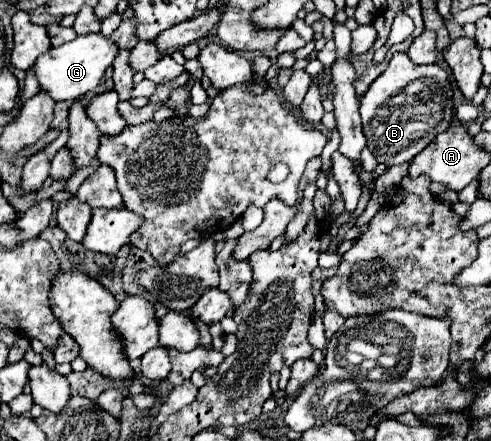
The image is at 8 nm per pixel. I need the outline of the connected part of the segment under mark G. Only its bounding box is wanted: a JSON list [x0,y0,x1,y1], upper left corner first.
[33,32,119,100]

